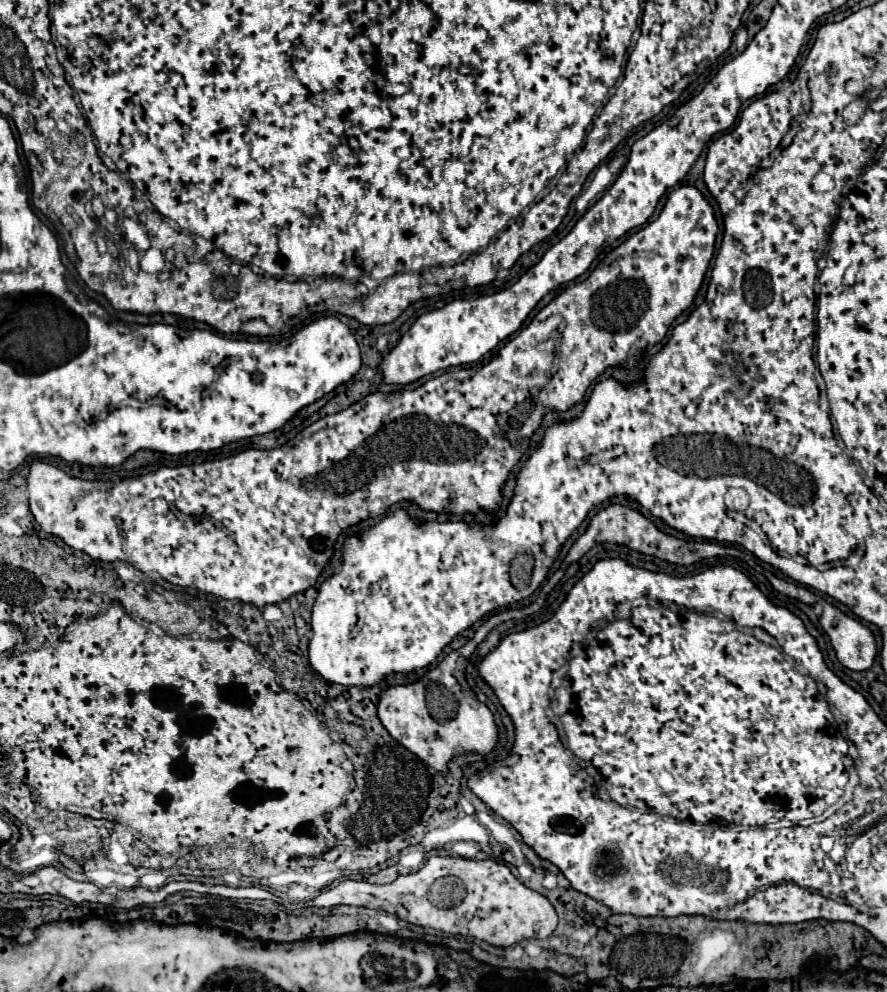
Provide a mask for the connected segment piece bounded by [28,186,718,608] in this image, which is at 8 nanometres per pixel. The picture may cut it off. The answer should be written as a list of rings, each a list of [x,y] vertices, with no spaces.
[[[680,186],[680,188],[670,192],[670,196],[664,204],[664,210],[660,212],[660,216],[654,222],[646,224],[636,234],[632,234],[626,242],[622,242],[618,248],[614,248],[614,252],[608,256],[608,260],[600,262],[590,272],[590,276],[586,280],[582,280],[574,286],[568,286],[564,292],[560,292],[548,306],[544,306],[530,320],[530,324],[516,338],[512,338],[502,348],[502,350],[508,350],[508,354],[496,356],[492,362],[488,362],[484,368],[480,368],[470,380],[468,378],[462,380],[462,368],[458,368],[458,370],[444,372],[438,378],[430,378],[428,382],[424,382],[422,386],[418,386],[414,390],[400,390],[400,392],[392,392],[392,394],[374,392],[374,394],[368,394],[366,398],[362,398],[360,402],[352,404],[350,408],[346,408],[338,414],[320,418],[318,422],[304,428],[304,432],[300,432],[296,438],[292,438],[290,442],[286,442],[280,448],[244,450],[240,454],[234,454],[234,456],[228,456],[222,460],[212,460],[204,462],[204,464],[194,464],[194,466],[178,466],[178,468],[164,466],[164,468],[156,470],[154,474],[144,474],[140,478],[126,478],[120,484],[104,484],[100,480],[88,482],[88,480],[72,478],[50,464],[34,462],[30,466],[30,474],[28,474],[30,510],[44,532],[62,538],[64,544],[68,544],[72,550],[80,550],[94,560],[100,560],[106,564],[120,560],[120,562],[126,562],[126,564],[138,568],[144,574],[158,572],[166,582],[170,582],[174,586],[196,588],[200,592],[214,594],[214,596],[224,598],[224,600],[238,600],[244,604],[252,604],[256,608],[262,608],[266,604],[280,604],[280,602],[288,600],[290,596],[294,596],[302,590],[308,590],[310,586],[316,584],[318,576],[322,574],[322,570],[328,566],[328,562],[334,556],[334,544],[338,540],[338,534],[342,534],[350,526],[360,524],[362,520],[382,516],[390,506],[394,506],[398,502],[420,504],[420,510],[426,510],[426,512],[446,512],[446,514],[476,514],[482,510],[492,512],[492,514],[498,512],[500,502],[502,502],[502,488],[504,488],[512,468],[526,454],[526,450],[530,446],[530,438],[540,428],[544,414],[550,410],[564,412],[564,410],[574,408],[578,402],[582,402],[590,384],[606,368],[610,368],[610,366],[636,366],[638,360],[642,358],[642,354],[648,348],[652,348],[654,344],[658,344],[666,336],[672,322],[684,310],[688,310],[692,306],[692,302],[702,286],[708,264],[714,256],[716,234],[718,234],[718,224],[716,224],[714,210],[708,204],[708,200],[694,186]]]

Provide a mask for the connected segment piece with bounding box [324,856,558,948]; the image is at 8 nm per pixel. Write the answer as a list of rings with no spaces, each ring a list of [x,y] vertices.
[[[432,856],[424,864],[422,870],[406,876],[398,876],[394,882],[386,886],[372,886],[366,882],[358,880],[344,880],[336,884],[336,888],[324,890],[324,906],[333,908],[338,904],[348,904],[348,906],[364,906],[372,910],[382,910],[388,914],[398,916],[404,922],[424,926],[424,928],[434,928],[442,930],[448,934],[462,934],[470,938],[484,940],[492,946],[512,946],[522,940],[544,940],[548,938],[558,924],[556,910],[544,898],[542,894],[526,888],[510,870],[506,864],[500,864],[496,860],[466,860],[466,858],[442,858],[442,856]]]

